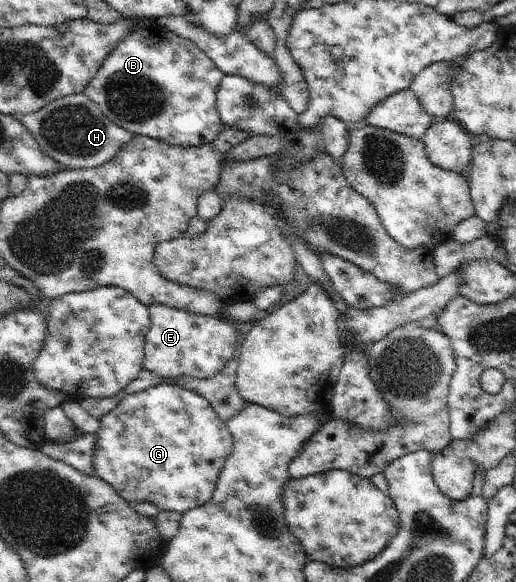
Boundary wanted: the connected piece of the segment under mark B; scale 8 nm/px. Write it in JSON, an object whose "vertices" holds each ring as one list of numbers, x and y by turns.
{"vertices":[[152,21,150,24,138,25,121,38,103,60,96,76,86,85,83,93,96,102,114,124,135,135,188,148,210,142,225,127,216,108,216,93,224,77,222,69,194,42]]}

